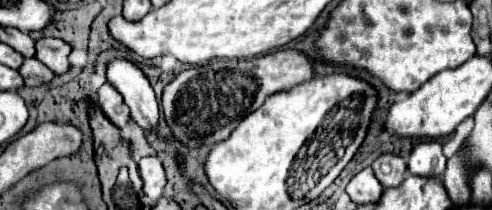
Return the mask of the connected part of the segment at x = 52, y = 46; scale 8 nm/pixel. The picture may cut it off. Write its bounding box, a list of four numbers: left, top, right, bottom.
[35,37,71,75]

